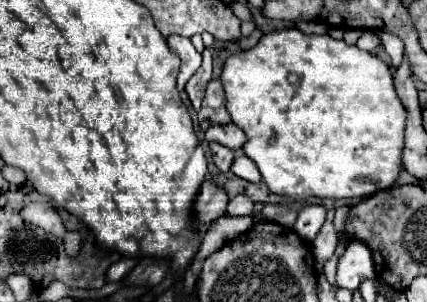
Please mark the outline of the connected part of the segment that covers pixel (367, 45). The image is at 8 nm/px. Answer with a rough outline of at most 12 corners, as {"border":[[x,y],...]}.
{"border":[[364,31],[356,43],[374,53],[382,41],[374,31]]}

